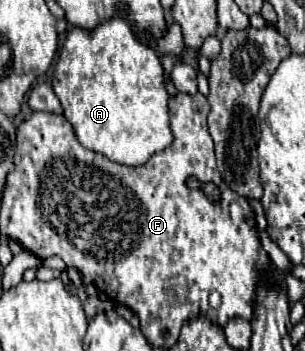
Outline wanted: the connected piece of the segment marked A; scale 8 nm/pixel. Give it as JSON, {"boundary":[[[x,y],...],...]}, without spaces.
{"boundary":[[[112,18],[92,32],[68,30],[52,76],[52,88],[82,146],[112,162],[142,166],[152,154],[172,144],[168,92],[162,74],[156,52],[140,44],[122,18]]]}

